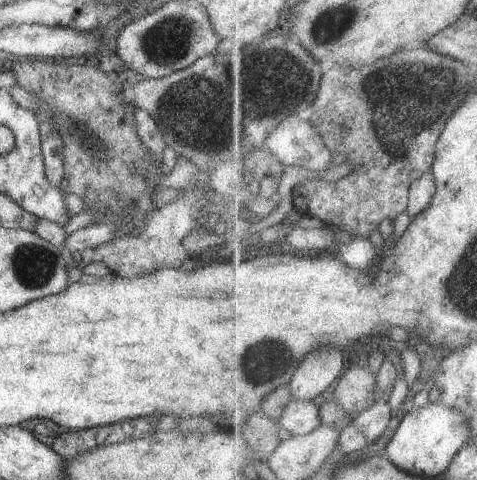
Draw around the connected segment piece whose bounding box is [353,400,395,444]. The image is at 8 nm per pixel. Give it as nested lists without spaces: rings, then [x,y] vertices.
[[[380,400],[372,408],[365,410],[353,423],[368,436],[369,444],[378,440],[388,428],[394,418],[395,410],[386,400]]]

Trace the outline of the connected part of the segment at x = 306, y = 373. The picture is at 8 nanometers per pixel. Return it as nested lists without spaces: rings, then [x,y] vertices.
[[[332,346],[318,348],[302,362],[294,375],[291,382],[293,398],[313,401],[324,394],[347,369],[344,354],[340,350]]]

